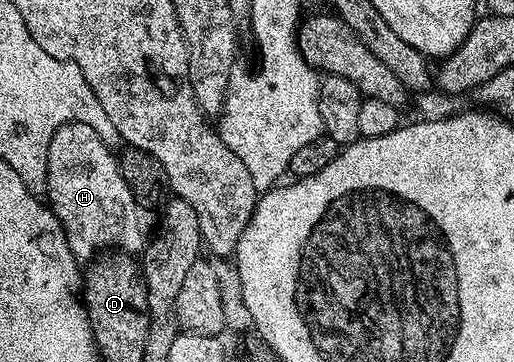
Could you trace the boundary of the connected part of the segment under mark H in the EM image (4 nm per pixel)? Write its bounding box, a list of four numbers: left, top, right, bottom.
[45,121,149,262]

